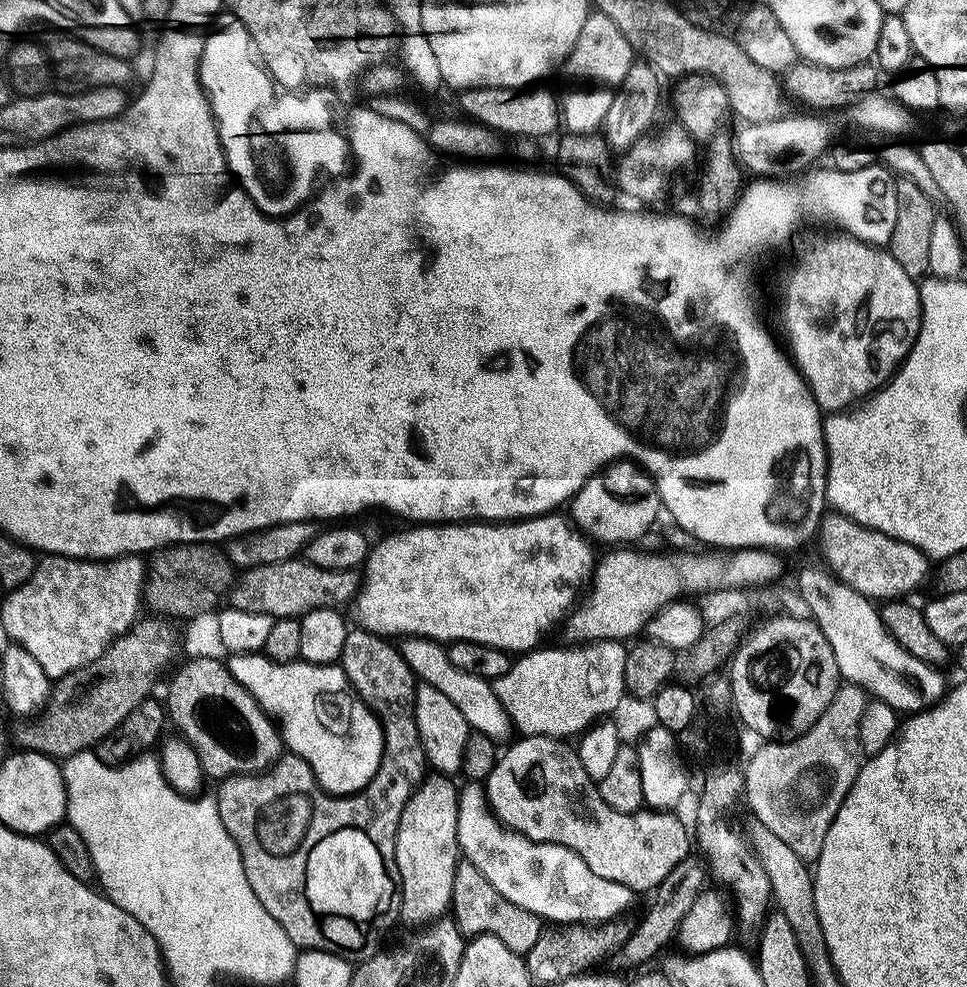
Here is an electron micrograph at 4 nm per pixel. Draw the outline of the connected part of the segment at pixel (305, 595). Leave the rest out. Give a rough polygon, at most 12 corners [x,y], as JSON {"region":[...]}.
{"region":[[297,558],[237,579],[231,607],[276,620],[344,610],[359,571]]}

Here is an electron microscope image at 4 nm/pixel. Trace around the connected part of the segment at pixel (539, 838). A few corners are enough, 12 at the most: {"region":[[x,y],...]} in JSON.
{"region":[[525,736],[486,781],[505,829],[598,878],[659,888],[694,844],[615,812],[577,749]]}

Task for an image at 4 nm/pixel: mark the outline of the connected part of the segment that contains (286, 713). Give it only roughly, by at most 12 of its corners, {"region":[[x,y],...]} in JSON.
{"region":[[335,664],[227,666],[329,796],[382,766],[380,719]]}

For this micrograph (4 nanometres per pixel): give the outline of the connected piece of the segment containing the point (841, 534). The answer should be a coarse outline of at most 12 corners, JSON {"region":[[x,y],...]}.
{"region":[[848,516],[818,533],[828,571],[873,602],[911,597],[922,550]]}

